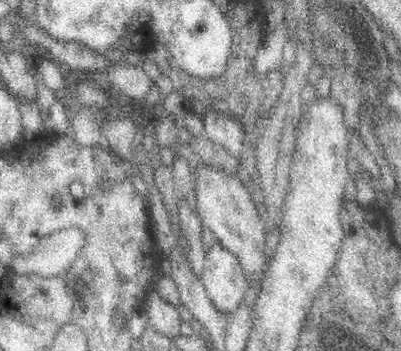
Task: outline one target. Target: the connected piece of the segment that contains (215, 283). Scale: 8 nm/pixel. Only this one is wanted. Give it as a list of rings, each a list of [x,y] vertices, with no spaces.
[[[214,241],[199,280],[210,305],[222,315],[237,311],[249,283],[238,258]]]

